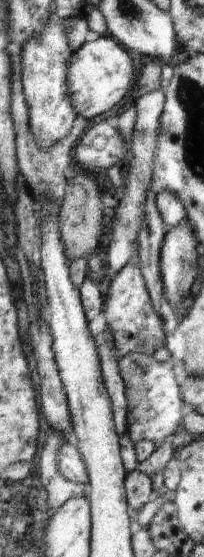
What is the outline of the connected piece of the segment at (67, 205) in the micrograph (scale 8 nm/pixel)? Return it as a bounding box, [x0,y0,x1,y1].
[59,174,107,261]

